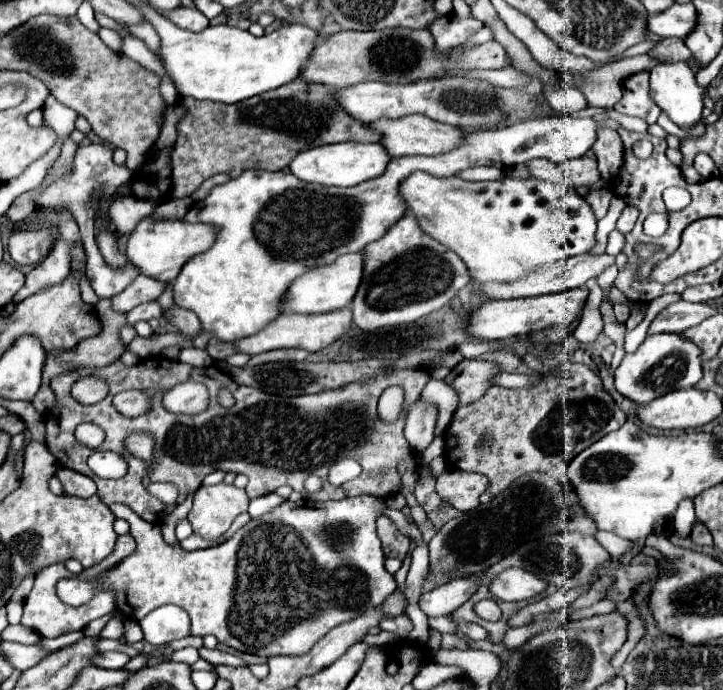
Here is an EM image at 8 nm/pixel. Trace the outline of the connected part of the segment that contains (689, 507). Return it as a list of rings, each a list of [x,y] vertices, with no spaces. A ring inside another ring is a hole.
[[[689,499],[681,501],[681,505],[675,513],[673,533],[679,537],[687,537],[687,535],[691,535],[691,529],[695,523],[697,523],[697,517],[695,517],[695,509],[693,509],[693,501],[689,501]]]

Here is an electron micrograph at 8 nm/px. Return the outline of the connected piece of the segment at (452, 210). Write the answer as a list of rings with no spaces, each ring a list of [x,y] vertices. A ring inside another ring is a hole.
[[[417,171],[403,181],[399,193],[405,199],[409,213],[419,219],[421,229],[447,249],[455,251],[467,265],[471,281],[475,283],[511,283],[523,279],[529,271],[535,271],[541,265],[551,265],[573,255],[589,253],[597,245],[597,217],[593,215],[589,203],[581,195],[577,195],[575,187],[569,187],[563,181],[553,183],[535,177],[503,177],[499,181],[473,183],[461,177],[439,179]]]

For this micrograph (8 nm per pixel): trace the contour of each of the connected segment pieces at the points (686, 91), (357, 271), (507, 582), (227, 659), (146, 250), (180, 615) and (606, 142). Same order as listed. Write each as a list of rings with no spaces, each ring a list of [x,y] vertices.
[[[685,61],[679,63],[661,63],[657,67],[651,69],[651,79],[649,79],[649,97],[651,101],[663,111],[667,113],[667,117],[683,129],[689,129],[693,125],[697,125],[701,121],[701,111],[703,111],[703,95],[705,95],[705,87],[697,85],[695,81],[695,73],[691,71],[691,67]]]
[[[363,251],[343,255],[331,265],[315,267],[291,283],[283,299],[283,311],[285,313],[327,313],[333,309],[343,309],[353,301],[359,289],[361,277],[363,277]]]
[[[505,569],[491,583],[491,593],[503,601],[521,601],[535,597],[535,593],[541,593],[545,585],[545,581],[525,569]]]
[[[201,647],[199,649],[199,655],[201,659],[209,661],[211,665],[247,665],[241,657],[233,655],[233,653],[227,653],[227,651],[219,651],[219,649],[207,649],[207,647]]]
[[[143,217],[133,229],[127,243],[129,261],[141,269],[141,273],[155,277],[163,283],[175,281],[181,267],[195,255],[207,251],[215,243],[215,227],[207,223],[187,223],[183,219],[157,221],[155,217]]]
[[[163,605],[139,621],[151,645],[167,645],[189,635],[189,615],[177,605]]]
[[[599,129],[593,151],[599,161],[599,171],[603,179],[613,179],[623,167],[623,141],[613,129]]]

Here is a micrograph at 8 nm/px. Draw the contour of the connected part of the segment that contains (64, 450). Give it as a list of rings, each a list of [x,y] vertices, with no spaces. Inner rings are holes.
[[[149,357],[133,365],[131,369],[125,369],[121,361],[115,361],[113,365],[107,365],[99,377],[107,381],[109,393],[103,401],[95,405],[81,405],[73,397],[67,397],[73,383],[81,379],[83,375],[97,375],[91,373],[91,369],[77,369],[67,375],[57,375],[51,381],[51,389],[55,391],[56,406],[54,412],[45,415],[46,445],[49,451],[57,457],[57,461],[63,467],[75,469],[87,477],[91,477],[97,483],[97,493],[103,497],[107,505],[111,503],[125,503],[129,505],[141,519],[145,521],[159,521],[161,515],[169,513],[173,505],[163,505],[157,497],[149,495],[145,485],[141,483],[141,477],[145,473],[151,475],[151,483],[157,481],[171,481],[179,487],[179,499],[177,505],[185,501],[185,497],[201,487],[201,481],[205,475],[211,471],[235,471],[243,473],[249,477],[247,483],[247,495],[249,499],[273,493],[281,485],[291,485],[295,491],[305,495],[309,501],[329,501],[329,499],[343,499],[343,497],[357,497],[357,495],[375,495],[379,499],[391,497],[399,491],[401,487],[401,473],[395,469],[399,461],[409,461],[417,465],[417,455],[411,453],[411,447],[407,439],[403,437],[403,423],[405,423],[405,411],[407,405],[411,405],[423,391],[425,383],[429,381],[429,373],[421,369],[387,369],[379,373],[379,377],[373,377],[373,381],[367,383],[355,383],[355,385],[345,385],[339,389],[327,389],[323,393],[315,395],[301,395],[301,397],[279,397],[279,395],[269,395],[261,389],[253,389],[247,385],[237,385],[225,371],[217,367],[191,367],[181,361],[165,361],[163,357]],[[187,379],[201,381],[207,385],[211,393],[211,403],[209,409],[199,413],[197,417],[179,417],[163,409],[161,397],[167,385],[177,385]],[[391,385],[401,385],[405,389],[405,403],[403,411],[397,421],[393,423],[383,423],[377,415],[377,401],[381,393],[391,387]],[[221,387],[233,387],[233,397],[237,403],[231,409],[223,409],[217,403],[217,391]],[[127,389],[139,389],[147,391],[151,399],[151,407],[145,415],[139,417],[125,417],[113,407],[113,397],[121,391]],[[54,415],[57,415],[54,424]],[[83,421],[99,423],[105,431],[105,443],[99,447],[111,449],[119,455],[123,455],[129,463],[129,471],[121,479],[99,479],[89,467],[87,467],[87,457],[93,453],[93,449],[81,445],[75,439],[75,427]],[[195,423],[197,423],[197,439],[195,439]],[[127,433],[151,433],[155,437],[155,467],[153,471],[147,471],[147,465],[143,461],[135,461],[124,447],[124,440]],[[341,457],[351,457],[359,461],[363,467],[363,473],[349,483],[343,485],[331,485],[327,481],[329,467],[341,459]],[[377,467],[387,467],[391,469],[387,477],[383,479],[373,479],[369,477],[371,469]],[[307,475],[319,475],[325,479],[325,487],[321,493],[307,495],[303,489],[303,481]],[[397,489],[397,491],[395,491]]]

